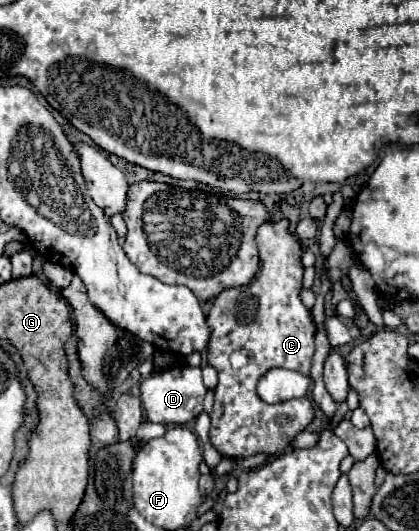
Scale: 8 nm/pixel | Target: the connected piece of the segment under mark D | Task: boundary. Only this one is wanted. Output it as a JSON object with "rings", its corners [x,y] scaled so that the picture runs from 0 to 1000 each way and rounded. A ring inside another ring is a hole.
{"rings":[[[418,691],[389,702],[370,702],[337,718],[337,755],[356,793],[389,800],[442,800],[484,774],[484,748],[494,733],[480,718],[480,691]]]}

